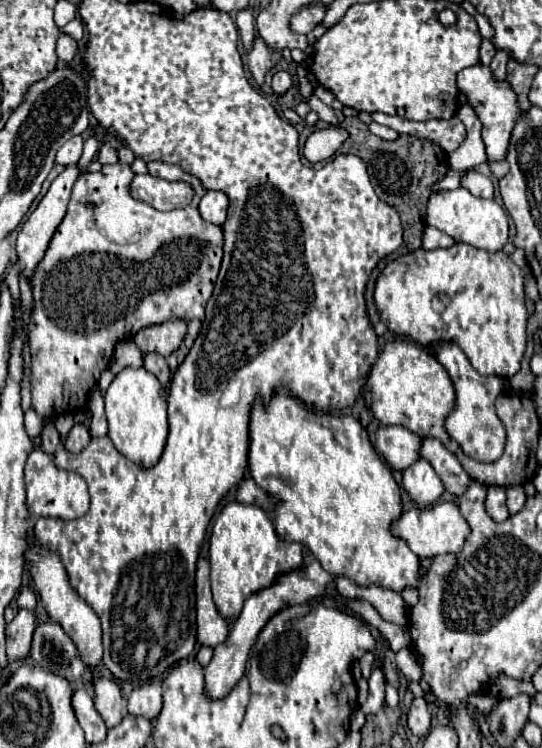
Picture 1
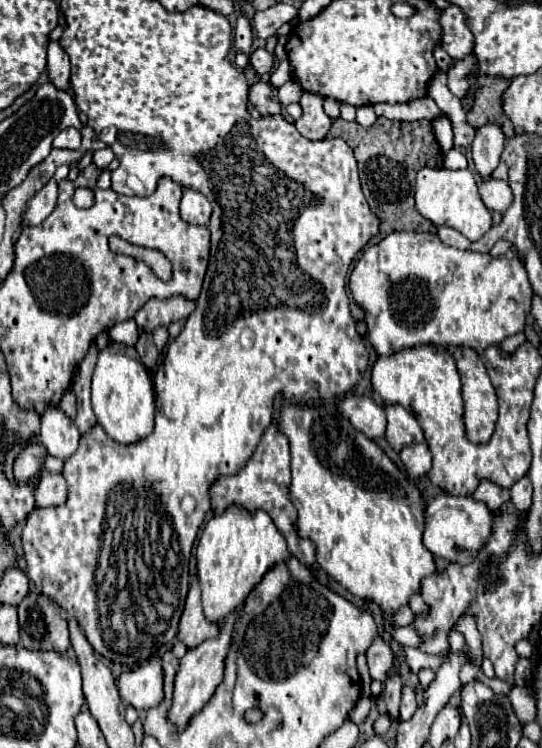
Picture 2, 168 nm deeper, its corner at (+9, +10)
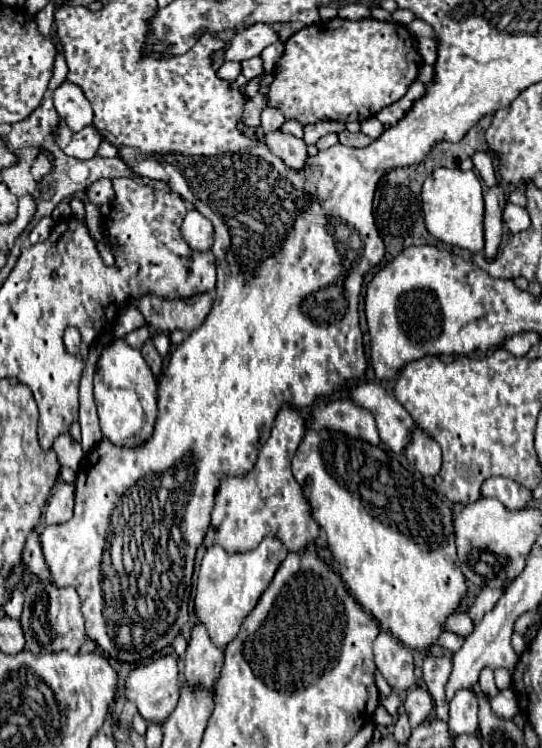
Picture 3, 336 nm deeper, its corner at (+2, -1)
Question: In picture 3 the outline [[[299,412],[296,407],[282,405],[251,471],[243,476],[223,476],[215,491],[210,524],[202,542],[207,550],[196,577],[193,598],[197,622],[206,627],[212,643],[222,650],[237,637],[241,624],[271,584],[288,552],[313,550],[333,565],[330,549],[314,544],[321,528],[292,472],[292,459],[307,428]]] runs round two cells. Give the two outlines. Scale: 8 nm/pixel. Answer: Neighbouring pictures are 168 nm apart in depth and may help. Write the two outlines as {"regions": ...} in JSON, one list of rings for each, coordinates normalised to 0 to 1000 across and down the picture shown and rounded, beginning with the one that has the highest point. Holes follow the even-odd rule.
{"regions":[[[[520,541],[498,570],[498,578],[482,594],[467,626],[448,636],[417,635],[397,656],[387,701],[375,719],[373,731],[404,729],[419,739],[456,739],[482,722],[509,718],[531,738],[577,735],[603,754],[614,755],[607,733],[583,731],[579,721],[590,714],[576,678],[559,660],[555,647],[539,631],[539,614],[565,580],[565,563],[546,544]]],[[[509,718],[482,722],[470,734],[456,739],[419,739],[404,729],[382,733],[356,787],[358,816],[363,832],[380,838],[399,865],[415,869],[419,861],[437,852],[445,834],[500,781],[530,741],[530,731]]]]}

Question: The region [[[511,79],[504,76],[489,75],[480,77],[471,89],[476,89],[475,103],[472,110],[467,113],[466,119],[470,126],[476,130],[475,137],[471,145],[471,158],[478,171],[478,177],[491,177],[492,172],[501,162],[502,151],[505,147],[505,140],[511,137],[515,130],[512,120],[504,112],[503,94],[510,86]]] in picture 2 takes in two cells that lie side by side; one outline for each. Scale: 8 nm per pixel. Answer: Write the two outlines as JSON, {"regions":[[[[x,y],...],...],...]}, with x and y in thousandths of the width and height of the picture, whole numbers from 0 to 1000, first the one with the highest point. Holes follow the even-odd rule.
{"regions":[[[[902,100],[886,103],[869,119],[878,119],[876,138],[871,147],[862,151],[860,159],[867,168],[886,171],[902,162],[928,171],[930,182],[937,186],[950,174],[945,160],[930,150],[928,126],[941,115],[943,106],[930,102]]],[[[902,162],[878,171],[869,194],[869,211],[882,229],[882,237],[906,237],[908,230],[924,217],[926,202],[932,197],[928,171],[915,162]]]]}

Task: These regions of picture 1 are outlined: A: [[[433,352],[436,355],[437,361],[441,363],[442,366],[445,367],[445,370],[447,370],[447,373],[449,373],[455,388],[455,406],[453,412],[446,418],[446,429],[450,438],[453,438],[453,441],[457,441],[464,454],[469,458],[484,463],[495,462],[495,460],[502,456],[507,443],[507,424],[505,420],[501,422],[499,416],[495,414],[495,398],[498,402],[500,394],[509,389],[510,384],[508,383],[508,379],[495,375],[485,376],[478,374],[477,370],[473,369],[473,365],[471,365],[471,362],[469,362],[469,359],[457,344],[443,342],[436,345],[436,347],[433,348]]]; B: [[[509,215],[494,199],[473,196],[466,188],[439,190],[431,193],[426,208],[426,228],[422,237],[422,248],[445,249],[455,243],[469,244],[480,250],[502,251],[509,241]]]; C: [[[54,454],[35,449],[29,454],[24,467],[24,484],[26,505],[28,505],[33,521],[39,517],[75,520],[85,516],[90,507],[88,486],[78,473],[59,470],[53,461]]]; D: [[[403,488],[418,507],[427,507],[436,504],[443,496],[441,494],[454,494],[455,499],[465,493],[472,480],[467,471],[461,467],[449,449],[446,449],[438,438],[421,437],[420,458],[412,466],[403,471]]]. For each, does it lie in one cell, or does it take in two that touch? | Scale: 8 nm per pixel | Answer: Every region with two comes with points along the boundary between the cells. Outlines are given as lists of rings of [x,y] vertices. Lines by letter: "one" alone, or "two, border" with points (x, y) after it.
A: one
B: two, border (426, 225), (432, 225), (448, 233), (456, 242)
C: one
D: two, border (420, 457), (429, 463), (447, 493)

